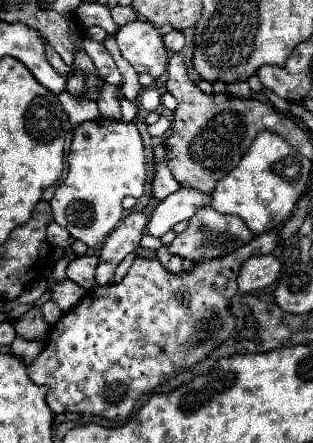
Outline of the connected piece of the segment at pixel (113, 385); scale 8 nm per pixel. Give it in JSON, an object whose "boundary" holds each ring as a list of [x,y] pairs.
{"boundary":[[[278,228],[268,230],[268,234],[264,232],[256,236],[250,244],[238,248],[236,252],[196,264],[192,272],[184,272],[180,276],[166,272],[156,258],[136,258],[122,282],[98,286],[86,292],[86,296],[70,312],[62,314],[62,318],[50,328],[46,348],[28,366],[30,380],[34,384],[48,386],[46,404],[50,410],[54,414],[80,412],[108,420],[124,420],[132,412],[140,394],[154,390],[160,382],[174,378],[182,370],[204,360],[234,332],[236,320],[230,314],[228,298],[238,290],[236,278],[240,266],[254,254],[272,254],[278,244],[278,234]]]}

